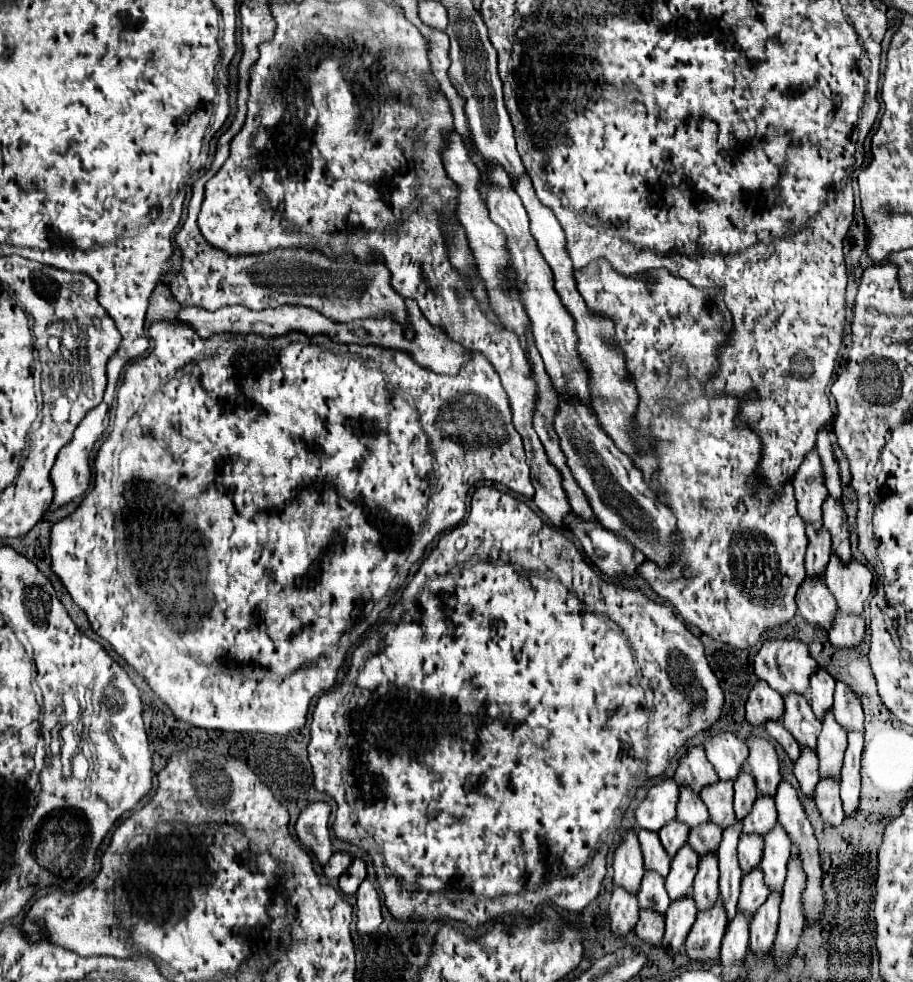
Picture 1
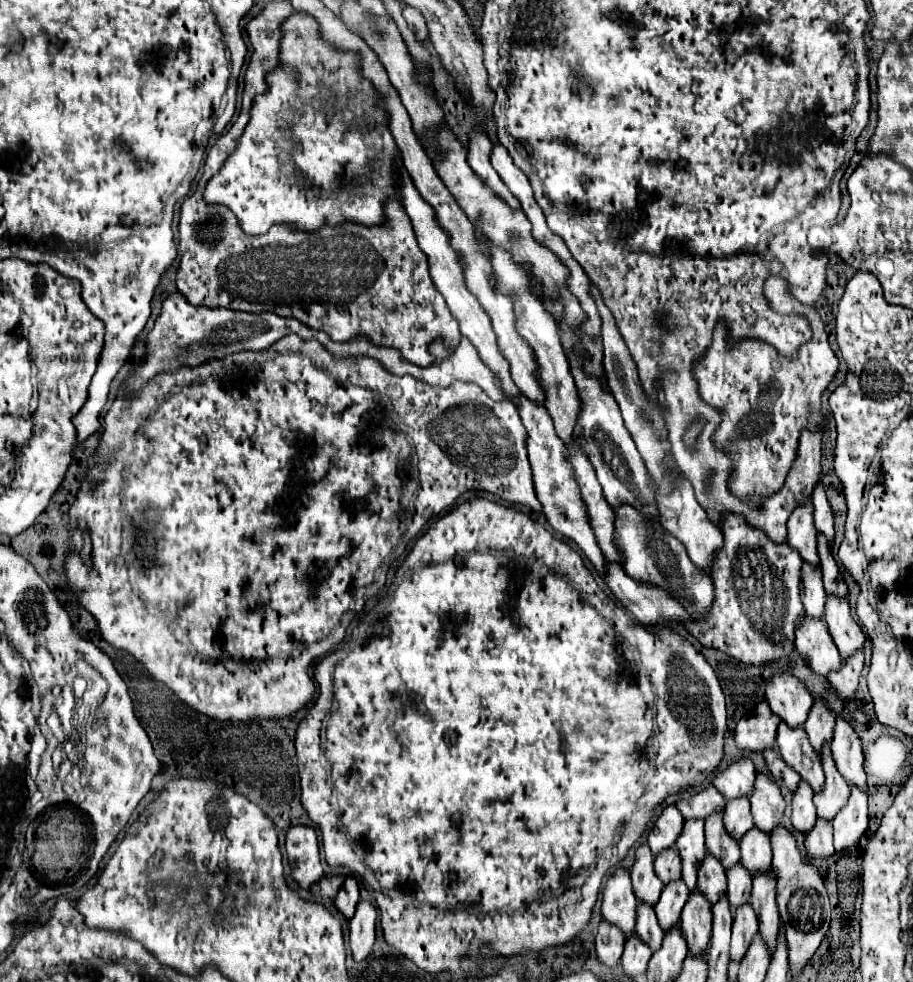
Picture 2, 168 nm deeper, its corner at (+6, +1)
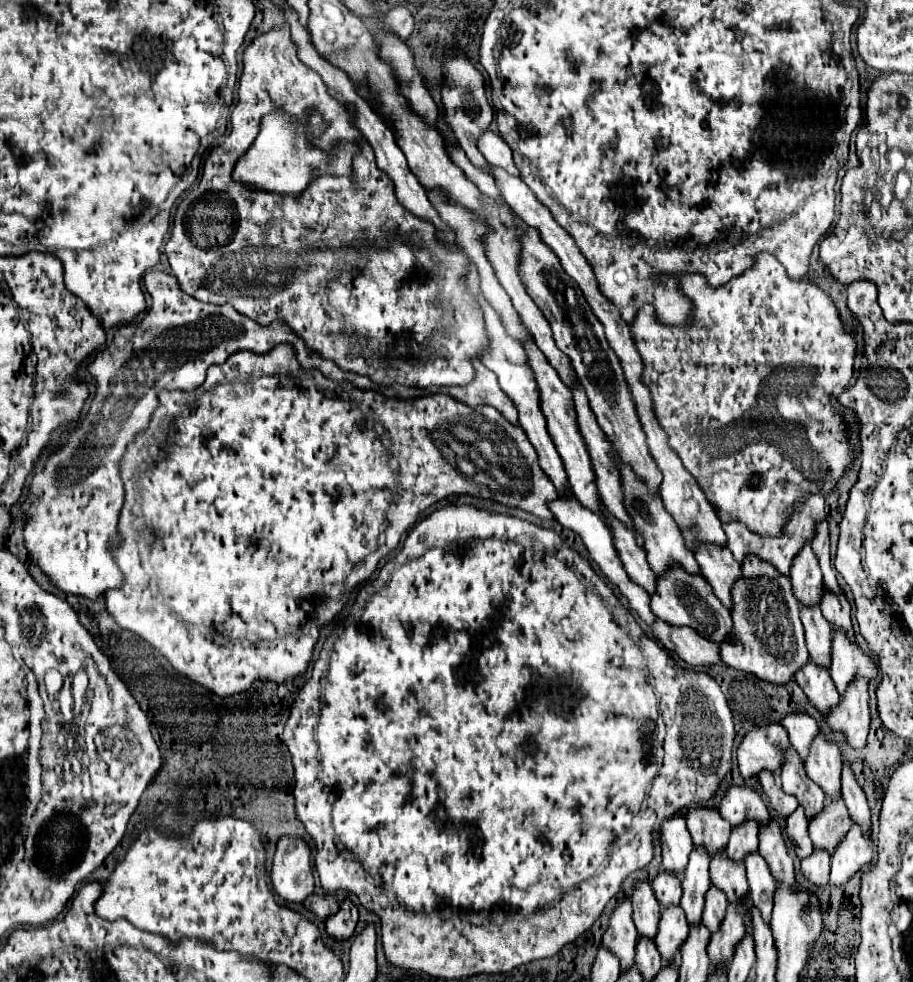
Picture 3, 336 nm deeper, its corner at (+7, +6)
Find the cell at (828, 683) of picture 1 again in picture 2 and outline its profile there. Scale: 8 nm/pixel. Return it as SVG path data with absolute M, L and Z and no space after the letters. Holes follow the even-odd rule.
M824 699L814 701L808 719L804 723L804 729L808 733L808 739L812 743L812 747L816 747L816 751L820 751L824 741L832 739L832 731L834 731L834 723L836 723L836 715L832 709L828 709Z

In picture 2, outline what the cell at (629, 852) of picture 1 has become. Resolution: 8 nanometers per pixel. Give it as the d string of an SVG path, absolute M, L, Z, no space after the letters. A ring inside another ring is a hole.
M616 869L608 877L604 887L602 915L610 923L618 925L626 937L632 933L636 919L636 895L628 869Z

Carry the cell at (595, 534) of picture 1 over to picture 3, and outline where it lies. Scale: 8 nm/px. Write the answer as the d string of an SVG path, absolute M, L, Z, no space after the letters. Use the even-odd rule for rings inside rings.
M659 620L655 622L653 632L667 650L675 652L691 668L721 664L721 656L719 656L721 648L715 646L713 642L705 642L705 638L695 634L695 630L667 626L667 622Z

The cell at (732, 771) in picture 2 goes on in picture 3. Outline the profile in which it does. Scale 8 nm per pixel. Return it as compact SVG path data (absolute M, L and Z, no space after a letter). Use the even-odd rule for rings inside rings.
M747 784L743 786L729 786L719 814L735 828L747 820L755 820L759 826L765 826L771 820L771 814L763 802L763 798Z

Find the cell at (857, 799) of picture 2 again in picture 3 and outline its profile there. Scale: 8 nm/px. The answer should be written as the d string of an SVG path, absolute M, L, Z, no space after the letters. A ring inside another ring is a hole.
M853 826L831 858L831 884L843 888L857 872L867 870L871 866L871 860L873 842L869 838L863 838L863 834L859 834L859 828Z

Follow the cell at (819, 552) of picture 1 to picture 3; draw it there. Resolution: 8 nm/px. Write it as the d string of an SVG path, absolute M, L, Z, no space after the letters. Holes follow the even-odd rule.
M801 610L801 622L805 628L805 642L811 662L819 668L831 666L831 626L821 616L821 610Z

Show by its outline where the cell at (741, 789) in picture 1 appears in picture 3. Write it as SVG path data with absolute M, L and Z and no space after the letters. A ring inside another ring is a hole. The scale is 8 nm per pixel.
M747 822L743 826L733 828L729 844L727 844L727 856L733 862L741 862L747 854L755 854L759 848L759 828L755 826L755 822Z

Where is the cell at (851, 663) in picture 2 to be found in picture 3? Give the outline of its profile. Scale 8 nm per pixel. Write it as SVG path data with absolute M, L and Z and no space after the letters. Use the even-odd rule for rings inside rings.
M857 678L851 688L847 688L839 706L827 716L827 724L833 732L841 732L851 748L861 750L867 744L871 718L867 682L863 682L863 678Z

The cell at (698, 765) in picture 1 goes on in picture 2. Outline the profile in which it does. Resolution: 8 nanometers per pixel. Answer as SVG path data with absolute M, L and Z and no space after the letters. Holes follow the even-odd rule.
M708 785L706 789L702 789L698 793L686 795L684 799L680 799L676 803L676 807L684 815L684 819L692 819L692 817L706 819L712 811L724 809L724 805L726 805L726 801L724 801L722 793L714 785Z

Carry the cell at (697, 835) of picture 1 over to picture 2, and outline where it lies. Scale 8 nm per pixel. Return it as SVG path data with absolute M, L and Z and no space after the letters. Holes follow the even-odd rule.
M706 853L706 857L700 863L698 869L698 887L708 895L710 903L716 903L720 897L720 891L726 891L726 873L720 863L712 853Z

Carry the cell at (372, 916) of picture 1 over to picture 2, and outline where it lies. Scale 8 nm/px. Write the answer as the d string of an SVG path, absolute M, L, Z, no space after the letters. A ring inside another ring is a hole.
M358 901L356 913L350 919L350 949L354 961L362 961L370 955L374 945L374 927L376 927L376 909L368 901Z

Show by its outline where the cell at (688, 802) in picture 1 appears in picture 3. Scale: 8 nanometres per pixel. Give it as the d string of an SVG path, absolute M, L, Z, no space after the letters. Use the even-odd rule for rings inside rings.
M693 850L687 870L683 874L683 898L681 908L687 916L689 926L701 924L701 914L705 906L705 894L709 890L709 858L703 850Z

